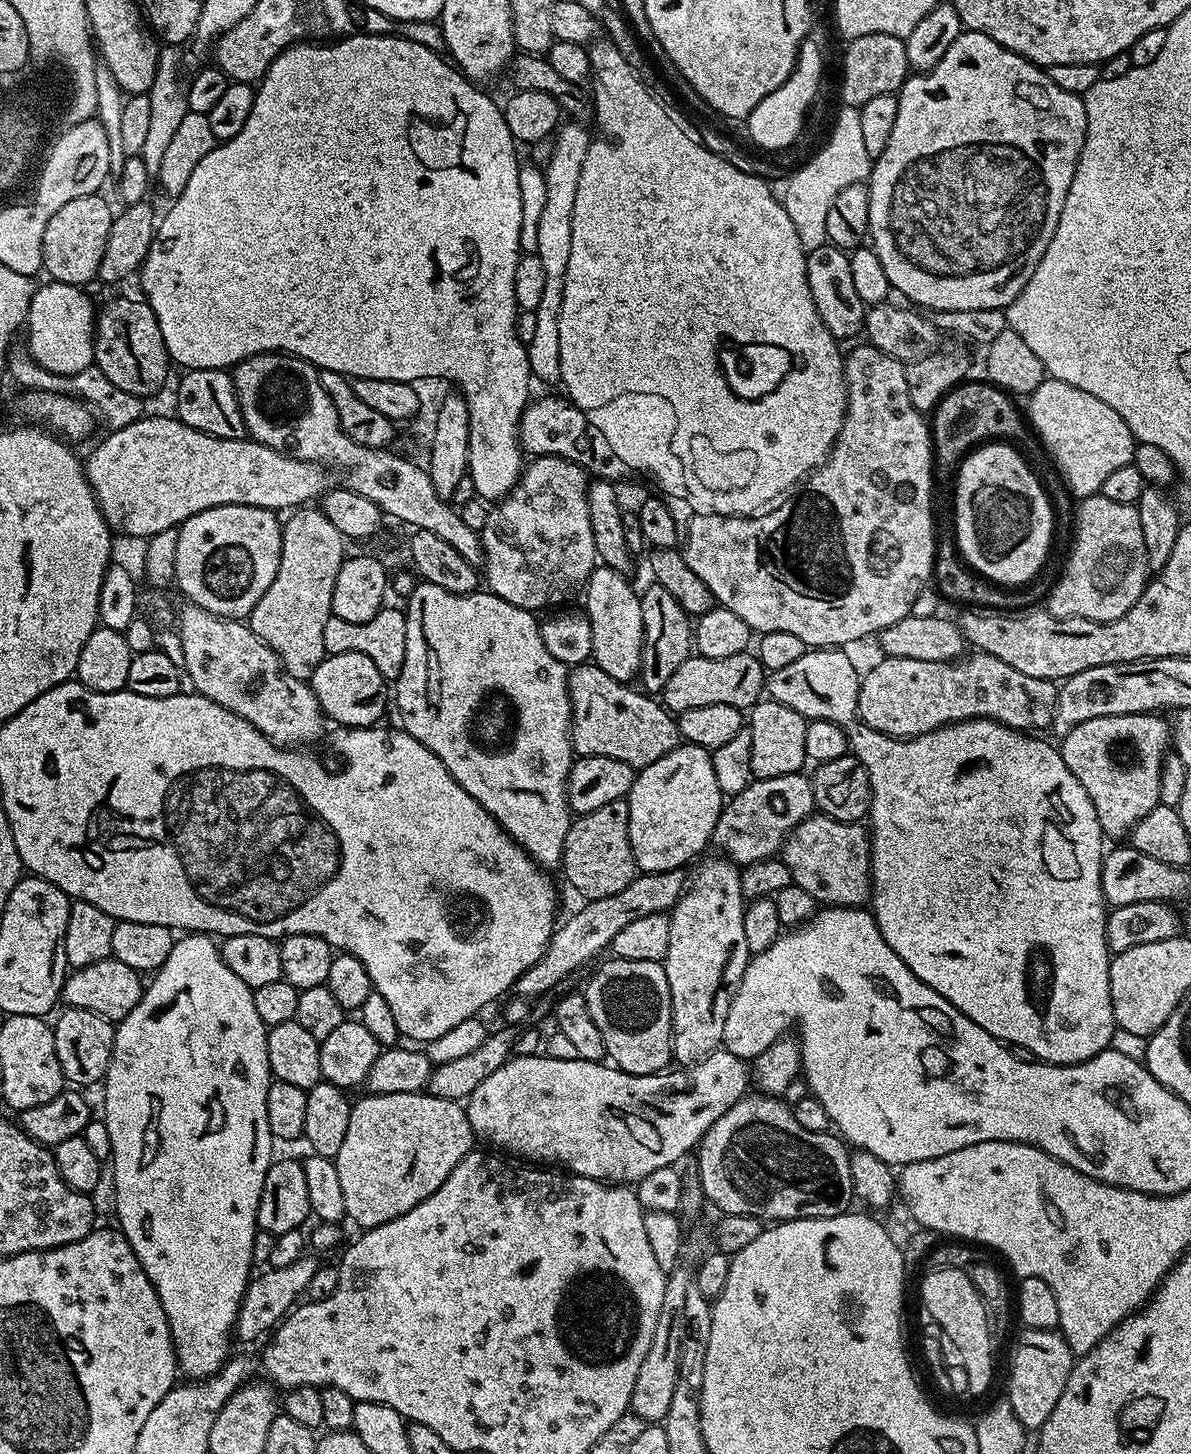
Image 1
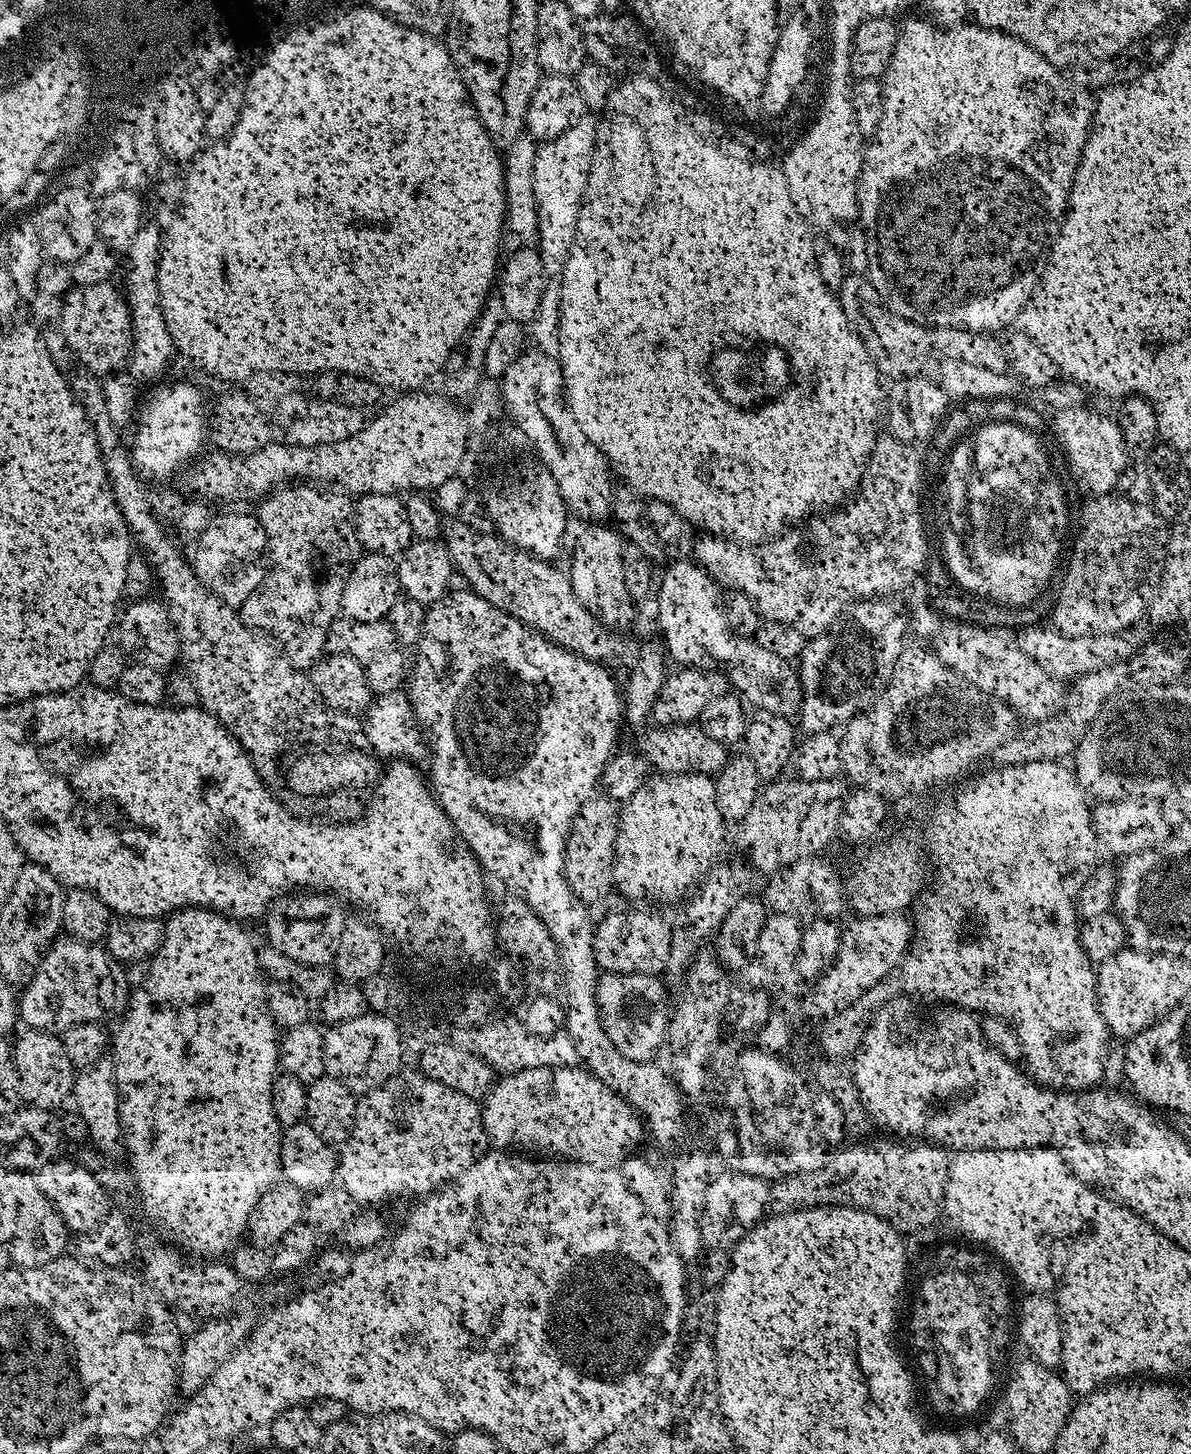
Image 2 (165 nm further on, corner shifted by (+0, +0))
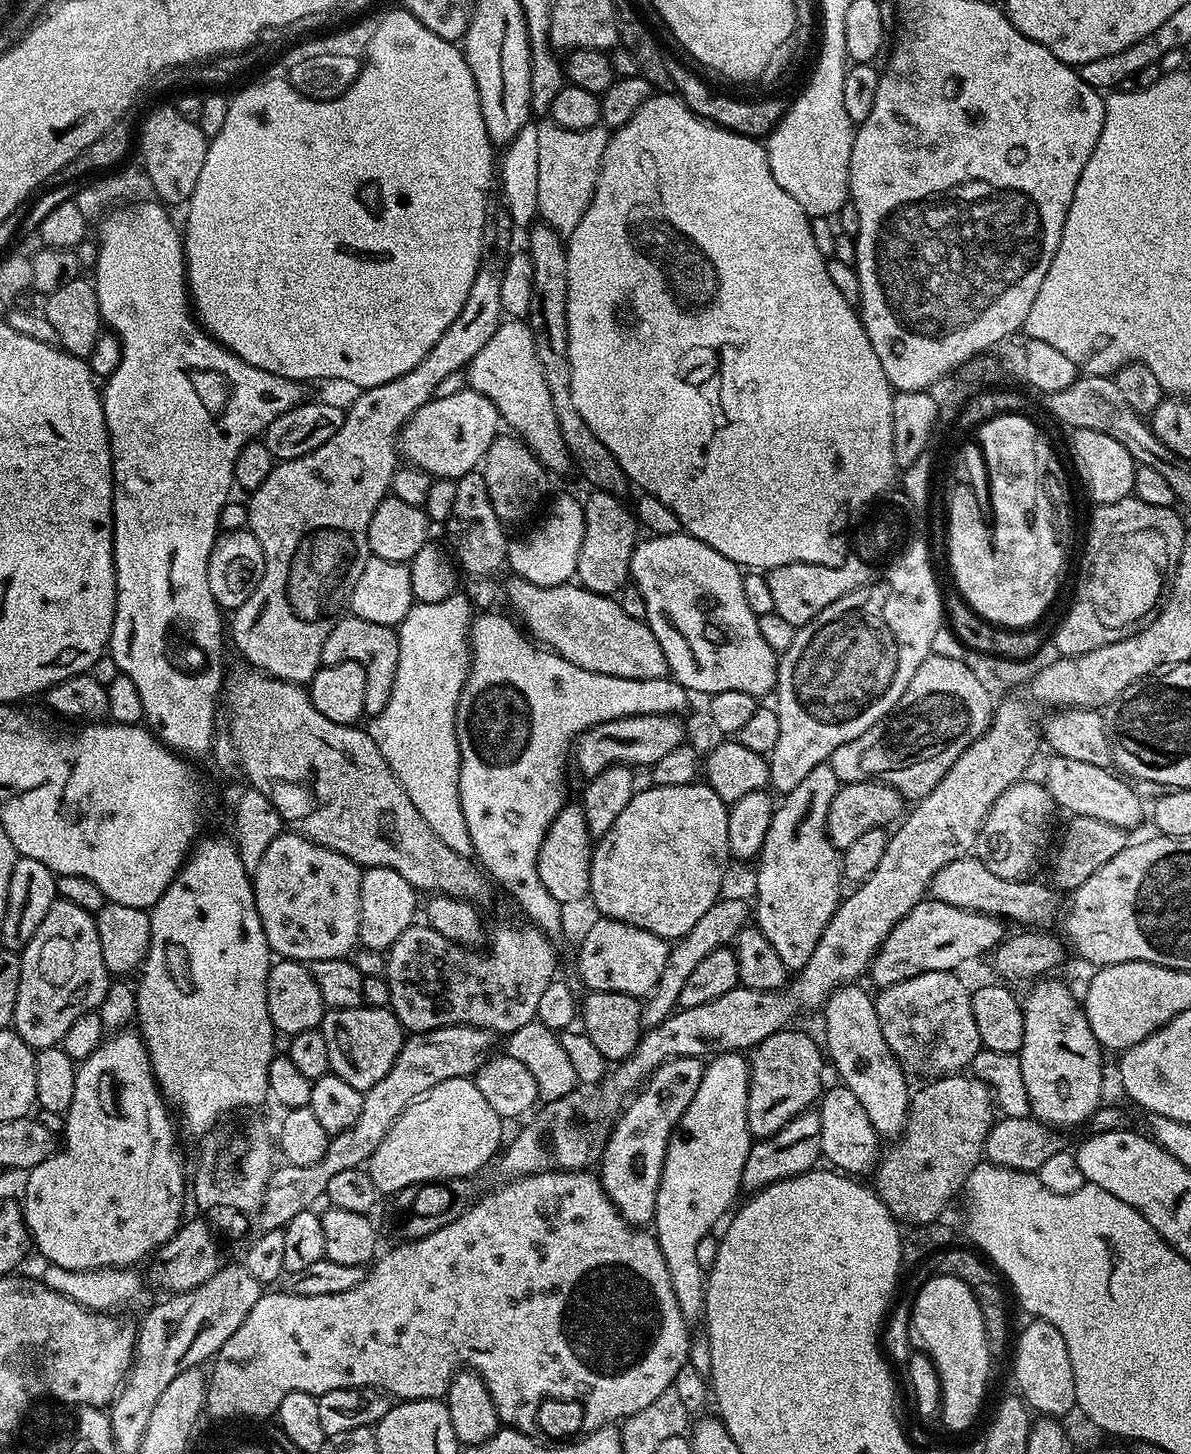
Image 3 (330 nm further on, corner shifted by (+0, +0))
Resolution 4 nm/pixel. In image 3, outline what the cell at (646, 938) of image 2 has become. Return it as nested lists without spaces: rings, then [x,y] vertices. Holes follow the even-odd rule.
[[[596,918],[580,940],[576,968],[588,992],[613,992],[644,998],[656,987],[658,978],[662,978],[662,970],[666,970],[669,947],[669,941],[658,934],[650,934],[650,930],[626,922]]]

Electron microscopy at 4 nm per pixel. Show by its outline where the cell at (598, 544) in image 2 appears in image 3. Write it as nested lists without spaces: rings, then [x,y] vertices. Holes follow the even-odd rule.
[[[595,490],[589,493],[588,500],[583,501],[586,534],[582,538],[582,550],[578,550],[575,579],[599,596],[612,596],[629,583],[632,552],[638,543],[638,521],[621,497]]]

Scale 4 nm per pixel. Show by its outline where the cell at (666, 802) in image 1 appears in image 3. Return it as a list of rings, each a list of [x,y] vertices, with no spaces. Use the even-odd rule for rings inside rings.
[[[706,782],[647,787],[641,787],[630,802],[626,802],[626,810],[618,814],[614,826],[595,841],[590,866],[590,900],[596,903],[601,917],[650,930],[650,934],[675,942],[698,923],[698,918],[702,918],[716,900],[721,899],[720,887],[730,861],[726,834],[729,805],[724,804]]]

